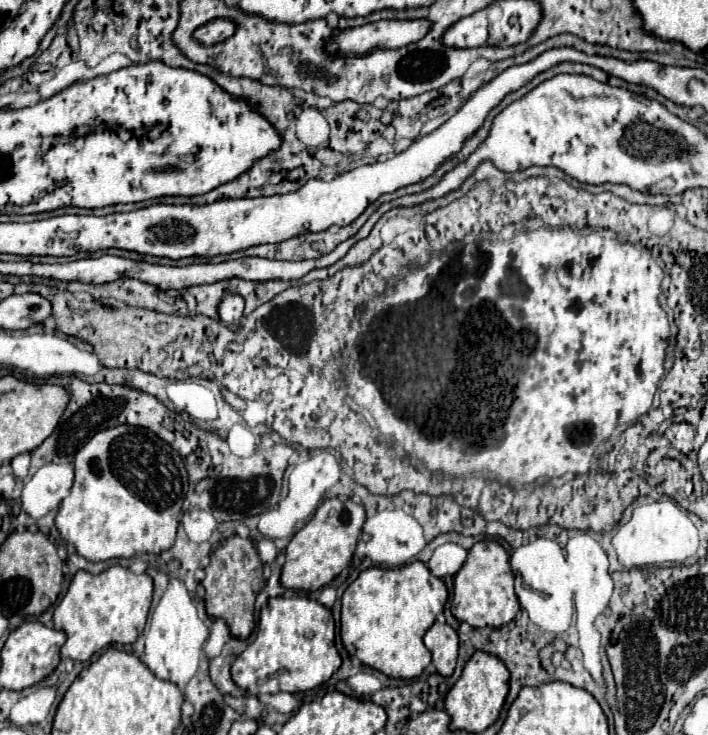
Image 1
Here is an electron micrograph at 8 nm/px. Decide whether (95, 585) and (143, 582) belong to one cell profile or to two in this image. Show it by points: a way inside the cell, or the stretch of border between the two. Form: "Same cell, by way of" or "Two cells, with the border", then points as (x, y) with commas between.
Same cell, by way of (120, 588)

